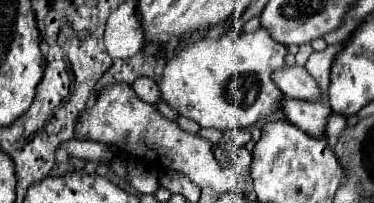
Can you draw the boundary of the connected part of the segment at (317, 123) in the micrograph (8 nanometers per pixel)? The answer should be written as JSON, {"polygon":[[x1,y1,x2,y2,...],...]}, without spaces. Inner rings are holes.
{"polygon":[[289,98,283,100,281,110,285,112,287,120,317,140,327,140,325,128,329,120,329,106,309,106,309,102,289,102]]}

